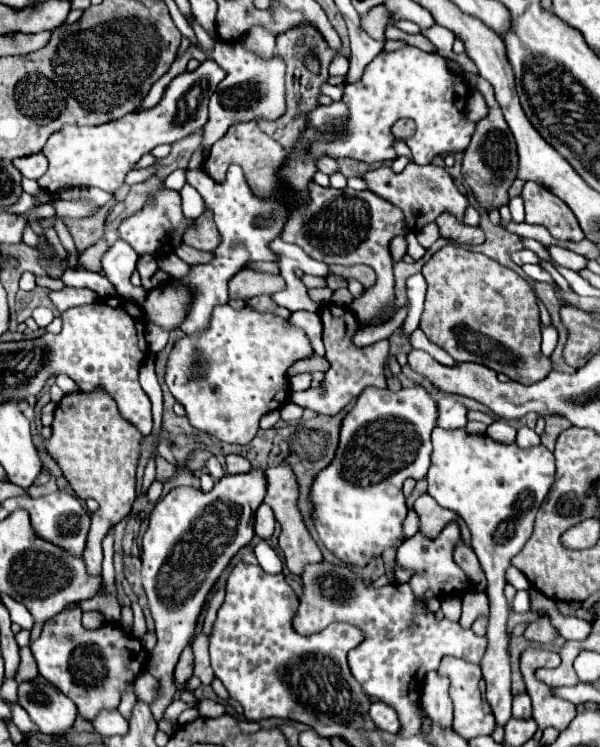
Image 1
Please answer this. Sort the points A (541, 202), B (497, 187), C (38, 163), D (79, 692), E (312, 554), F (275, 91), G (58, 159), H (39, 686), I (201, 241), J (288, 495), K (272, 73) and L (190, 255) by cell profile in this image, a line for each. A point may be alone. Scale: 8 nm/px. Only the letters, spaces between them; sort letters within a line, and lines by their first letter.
A
B
C
D
E J
F K
G
H
I
L

